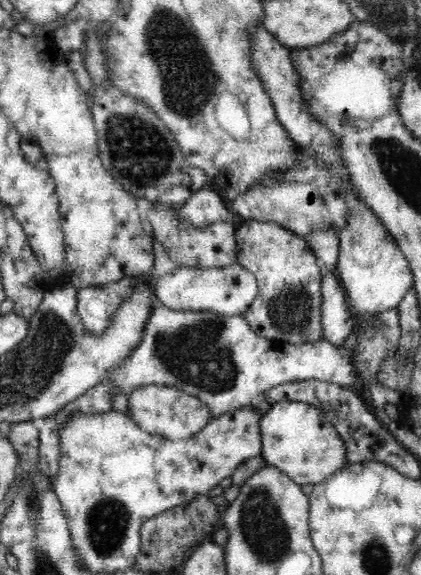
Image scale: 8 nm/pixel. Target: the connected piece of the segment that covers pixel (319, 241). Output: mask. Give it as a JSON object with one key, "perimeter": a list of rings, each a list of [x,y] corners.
{"perimeter":[[[320,229],[306,235],[310,250],[316,254],[317,263],[324,271],[335,270],[339,256],[339,234],[335,229]]]}

